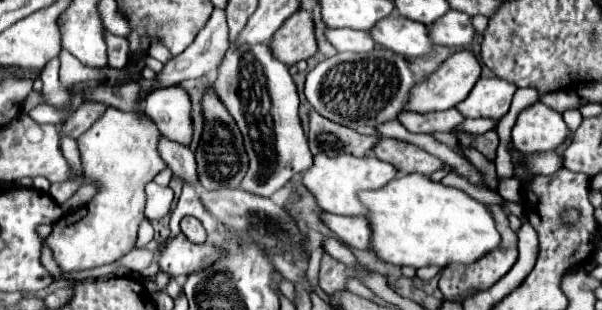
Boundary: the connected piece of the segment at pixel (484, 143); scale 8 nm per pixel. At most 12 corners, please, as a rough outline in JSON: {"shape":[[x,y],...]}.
{"shape":[[494,130],[472,136],[460,134],[458,142],[480,150],[486,158],[496,158],[498,134]]}

